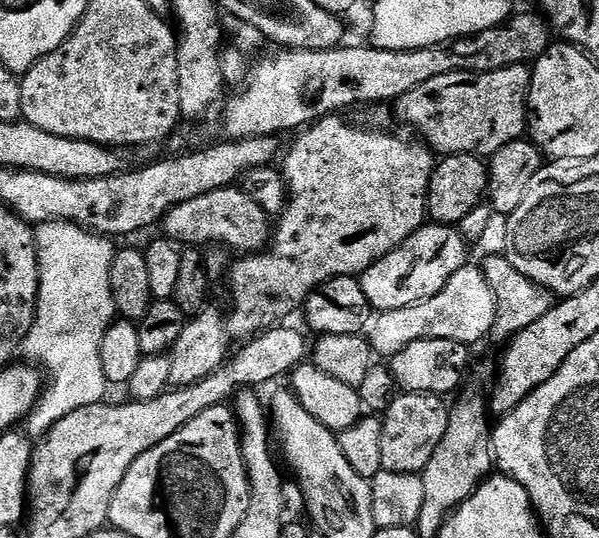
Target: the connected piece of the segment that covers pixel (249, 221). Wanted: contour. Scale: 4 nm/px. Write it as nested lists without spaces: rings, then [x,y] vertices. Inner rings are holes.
[[[240,186],[211,190],[207,194],[199,194],[199,198],[191,198],[191,202],[179,202],[165,215],[163,227],[168,239],[182,245],[205,246],[201,244],[214,240],[217,243],[214,245],[226,249],[238,248],[238,253],[241,254],[257,254],[268,249],[275,231],[270,213],[265,212],[263,206],[255,202],[255,198],[247,195]]]

